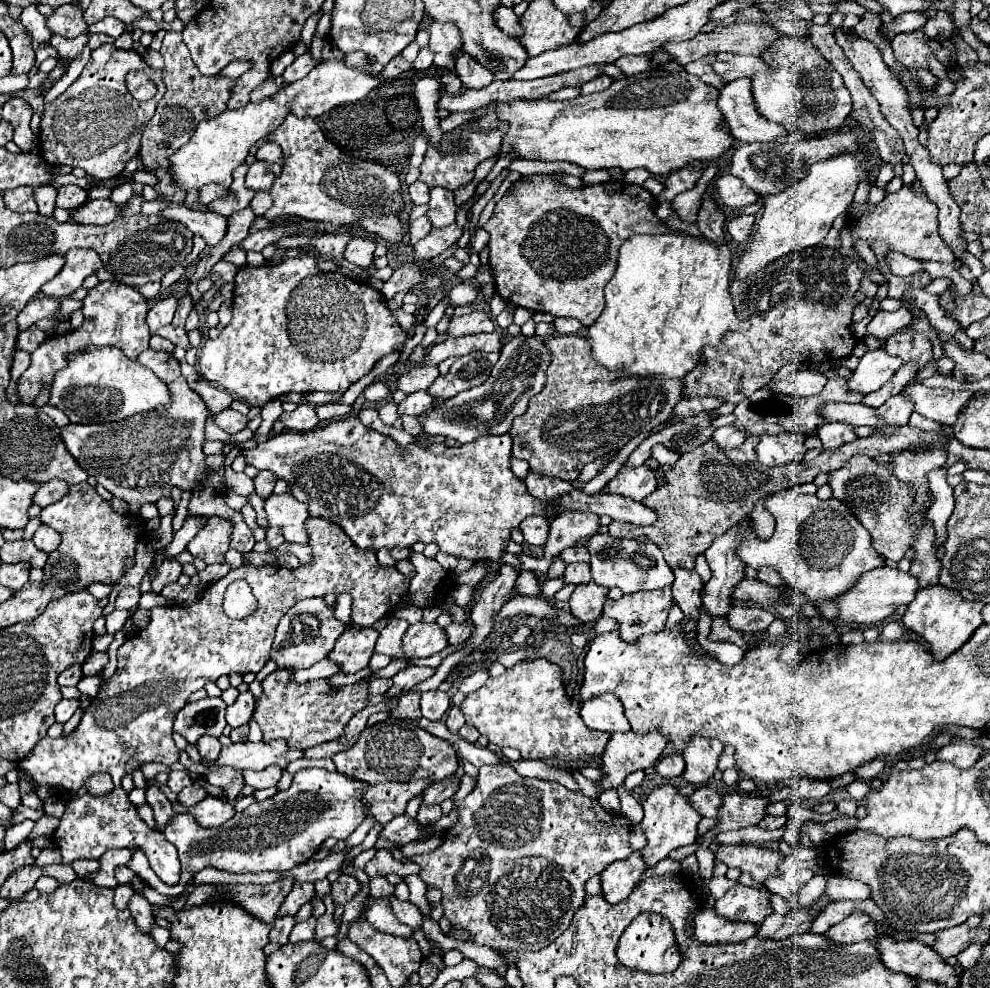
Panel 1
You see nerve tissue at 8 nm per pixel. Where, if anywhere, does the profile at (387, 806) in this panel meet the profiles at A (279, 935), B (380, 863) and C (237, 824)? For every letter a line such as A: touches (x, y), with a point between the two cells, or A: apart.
A: apart
B: apart
C: touches (366, 800)

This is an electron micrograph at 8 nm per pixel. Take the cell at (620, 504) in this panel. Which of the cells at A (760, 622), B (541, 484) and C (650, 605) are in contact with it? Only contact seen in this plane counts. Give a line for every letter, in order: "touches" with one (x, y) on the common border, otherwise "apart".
A: apart
B: touches (564, 495)
C: apart

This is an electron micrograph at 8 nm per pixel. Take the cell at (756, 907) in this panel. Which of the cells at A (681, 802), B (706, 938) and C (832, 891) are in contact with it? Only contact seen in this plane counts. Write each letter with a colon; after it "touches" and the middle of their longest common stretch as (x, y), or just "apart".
A: apart
B: touches (732, 920)
C: apart

